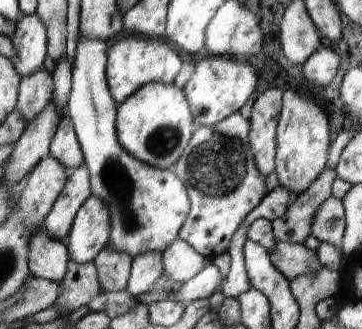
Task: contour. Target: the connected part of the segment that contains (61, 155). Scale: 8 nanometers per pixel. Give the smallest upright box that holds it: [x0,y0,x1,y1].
[49,113,85,171]

